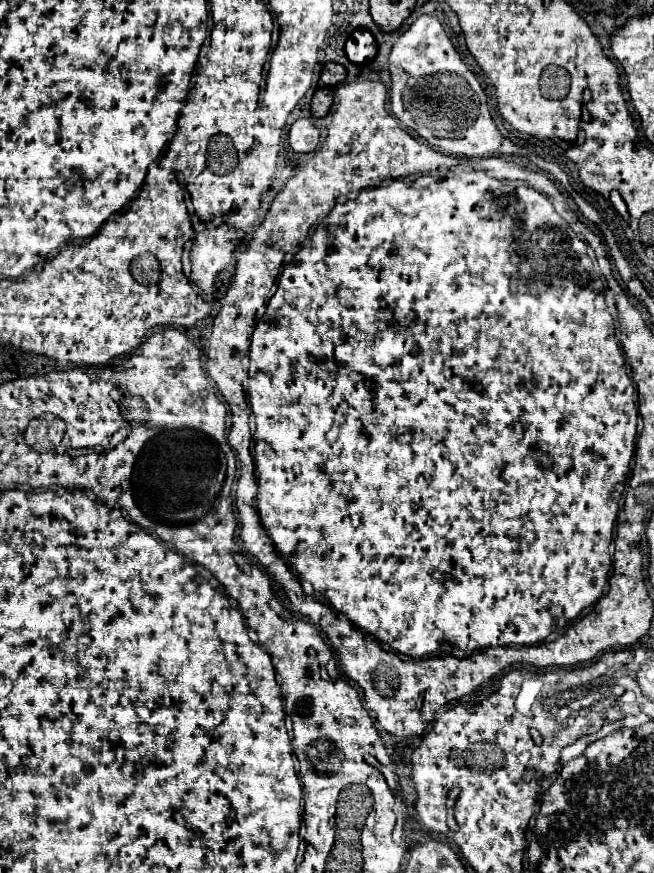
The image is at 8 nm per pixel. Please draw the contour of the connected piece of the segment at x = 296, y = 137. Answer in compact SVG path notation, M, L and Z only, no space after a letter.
M300 118L290 126L288 142L294 152L298 154L314 152L318 146L318 140L320 140L320 132L308 118Z

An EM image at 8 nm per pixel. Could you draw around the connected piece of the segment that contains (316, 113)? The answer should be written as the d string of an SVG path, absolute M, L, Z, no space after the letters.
M318 88L316 94L312 96L310 112L314 118L324 118L330 112L332 106L332 90L330 88Z

